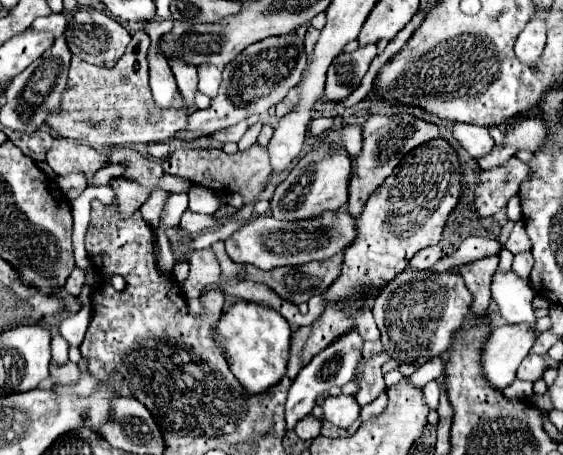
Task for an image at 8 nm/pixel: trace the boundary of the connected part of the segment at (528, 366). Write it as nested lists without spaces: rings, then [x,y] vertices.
[[[529,354],[529,356],[521,362],[521,366],[519,366],[519,370],[517,370],[517,378],[519,378],[519,380],[535,382],[537,378],[543,376],[543,372],[545,372],[545,360],[543,360],[543,356]]]

